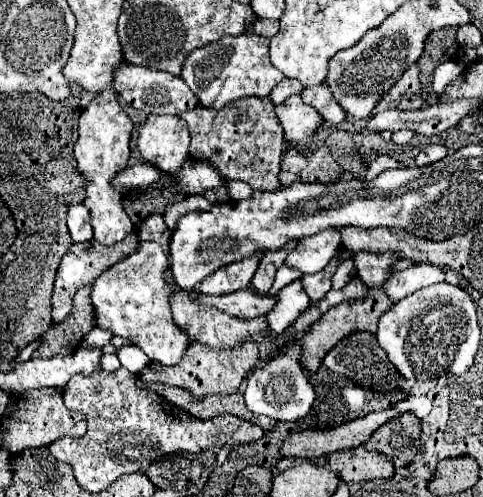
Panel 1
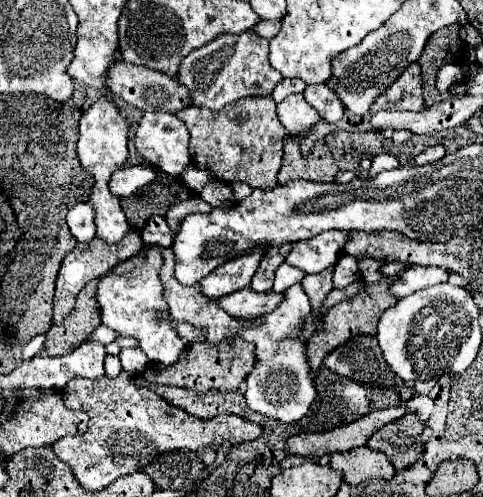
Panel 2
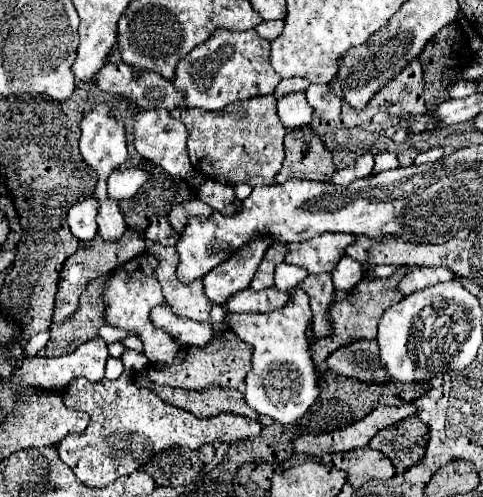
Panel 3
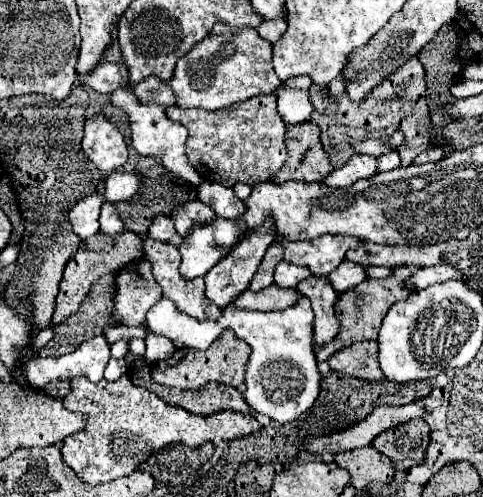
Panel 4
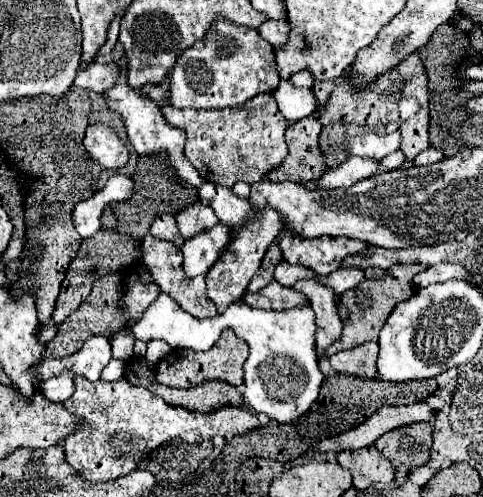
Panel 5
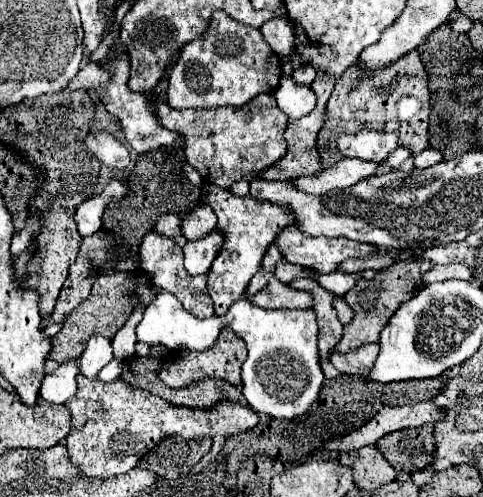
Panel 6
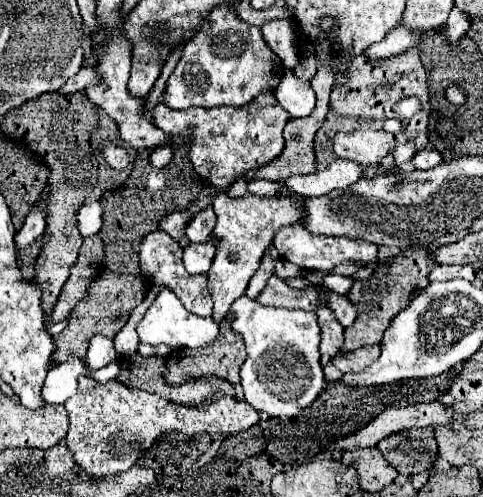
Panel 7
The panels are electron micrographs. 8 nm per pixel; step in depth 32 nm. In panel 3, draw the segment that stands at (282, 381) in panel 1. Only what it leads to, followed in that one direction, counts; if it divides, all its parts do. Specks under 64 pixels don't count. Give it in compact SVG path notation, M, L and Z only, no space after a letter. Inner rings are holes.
M282 306L270 314L228 314L236 336L254 346L252 370L246 374L246 404L282 424L300 420L318 396L318 374L310 360L310 340L306 338L310 318L310 308L300 306Z

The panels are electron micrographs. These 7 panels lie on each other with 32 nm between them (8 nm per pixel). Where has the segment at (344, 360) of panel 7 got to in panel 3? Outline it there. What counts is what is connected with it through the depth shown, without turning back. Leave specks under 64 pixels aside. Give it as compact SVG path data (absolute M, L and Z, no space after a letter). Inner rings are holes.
M354 340L332 352L326 364L332 372L354 380L372 384L390 382L390 376L384 372L384 366L380 362L380 350L376 340Z

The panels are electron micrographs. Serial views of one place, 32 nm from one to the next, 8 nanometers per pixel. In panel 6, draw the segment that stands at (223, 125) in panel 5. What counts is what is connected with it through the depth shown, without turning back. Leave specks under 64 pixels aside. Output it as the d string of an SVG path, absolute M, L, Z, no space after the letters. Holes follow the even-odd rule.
M272 92L258 94L238 108L228 106L216 110L174 110L168 104L158 104L156 112L166 128L186 136L186 160L200 172L206 182L222 188L232 188L232 184L238 180L258 180L264 170L274 166L286 154L284 130L288 118L276 106Z

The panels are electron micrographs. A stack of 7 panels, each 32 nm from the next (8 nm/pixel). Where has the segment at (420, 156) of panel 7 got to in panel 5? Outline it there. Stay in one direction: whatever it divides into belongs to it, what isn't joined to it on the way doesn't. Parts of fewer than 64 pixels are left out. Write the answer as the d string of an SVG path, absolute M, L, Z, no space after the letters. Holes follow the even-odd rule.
M428 148L428 150L424 150L424 152L420 152L416 158L414 158L414 162L412 164L416 164L416 166L424 166L424 164L432 164L432 162L440 162L444 158L444 154L442 154L442 150L438 150L438 148Z

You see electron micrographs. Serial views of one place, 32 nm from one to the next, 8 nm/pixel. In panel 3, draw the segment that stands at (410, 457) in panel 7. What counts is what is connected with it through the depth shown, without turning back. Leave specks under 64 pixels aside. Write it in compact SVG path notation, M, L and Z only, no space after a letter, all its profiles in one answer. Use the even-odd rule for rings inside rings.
M418 416L404 418L396 422L394 426L388 426L380 430L372 440L370 446L374 450L384 452L386 456L422 456L426 448L424 440L426 426Z

